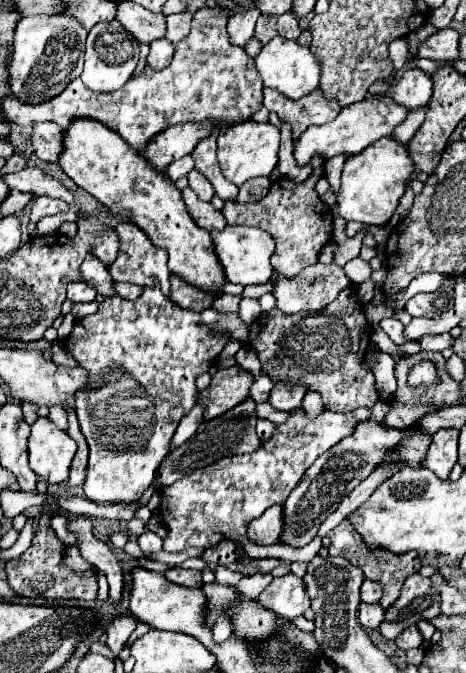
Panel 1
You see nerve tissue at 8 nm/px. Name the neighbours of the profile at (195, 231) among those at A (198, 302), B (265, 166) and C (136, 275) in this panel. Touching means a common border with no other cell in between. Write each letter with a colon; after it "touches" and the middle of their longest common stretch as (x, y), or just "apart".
A: touches (194, 285)
B: apart
C: touches (154, 243)

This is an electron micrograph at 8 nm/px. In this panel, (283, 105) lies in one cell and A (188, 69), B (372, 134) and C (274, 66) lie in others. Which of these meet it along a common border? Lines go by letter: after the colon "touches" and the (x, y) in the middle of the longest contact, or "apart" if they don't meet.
A: touches (262, 96)
B: touches (319, 124)
C: touches (287, 96)

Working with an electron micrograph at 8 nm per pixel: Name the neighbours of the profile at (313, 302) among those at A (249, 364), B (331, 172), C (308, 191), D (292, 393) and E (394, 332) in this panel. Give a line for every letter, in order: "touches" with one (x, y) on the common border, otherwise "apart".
A: apart
B: apart
C: touches (297, 274)
D: apart
E: apart

